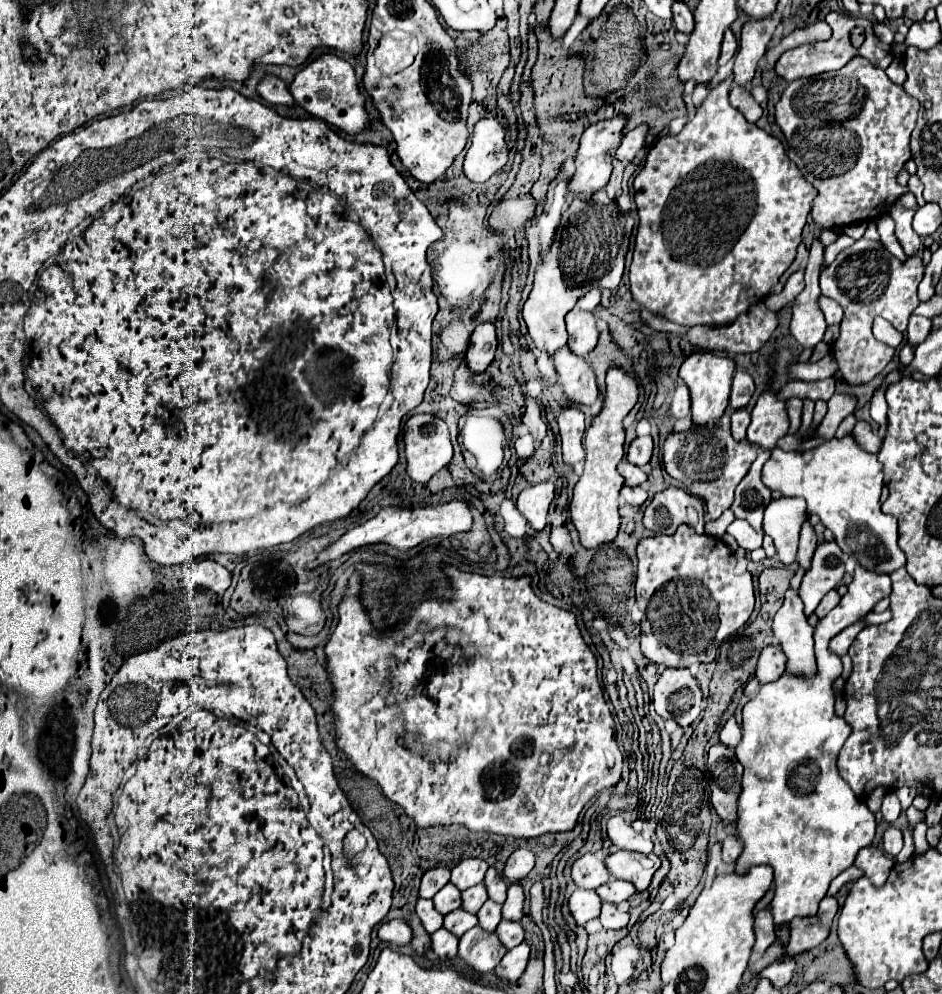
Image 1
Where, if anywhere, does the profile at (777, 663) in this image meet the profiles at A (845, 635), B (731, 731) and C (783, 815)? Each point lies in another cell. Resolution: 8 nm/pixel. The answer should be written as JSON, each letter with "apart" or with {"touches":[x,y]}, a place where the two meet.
{"A":"apart","B":"apart","C":{"touches":[772,681]}}

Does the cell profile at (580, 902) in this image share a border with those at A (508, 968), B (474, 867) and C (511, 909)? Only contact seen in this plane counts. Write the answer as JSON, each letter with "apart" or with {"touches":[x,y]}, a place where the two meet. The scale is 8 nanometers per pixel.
{"A":"apart","B":"apart","C":"apart"}

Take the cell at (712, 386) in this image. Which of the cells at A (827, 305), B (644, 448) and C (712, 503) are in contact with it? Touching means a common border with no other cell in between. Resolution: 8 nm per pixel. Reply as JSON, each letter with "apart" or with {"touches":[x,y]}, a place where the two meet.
{"A":"apart","B":"apart","C":{"touches":[707,425]}}

